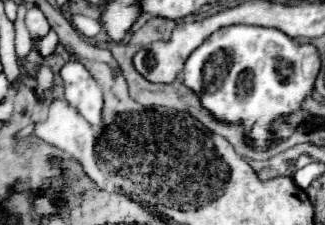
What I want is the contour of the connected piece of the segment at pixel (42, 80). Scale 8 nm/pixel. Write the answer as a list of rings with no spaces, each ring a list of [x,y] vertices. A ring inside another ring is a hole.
[[[43,64],[43,66],[37,66],[35,68],[35,76],[37,76],[37,94],[41,94],[45,88],[51,88],[53,84],[53,72]]]

